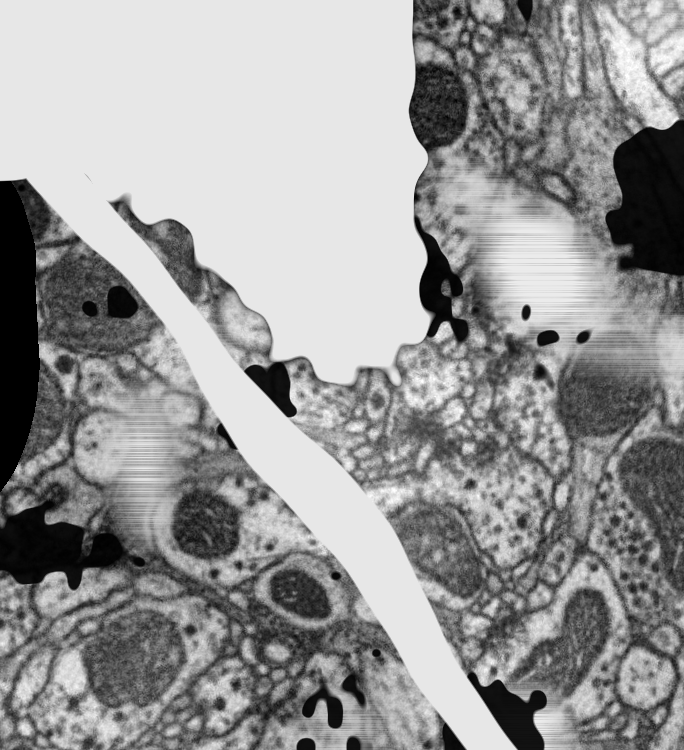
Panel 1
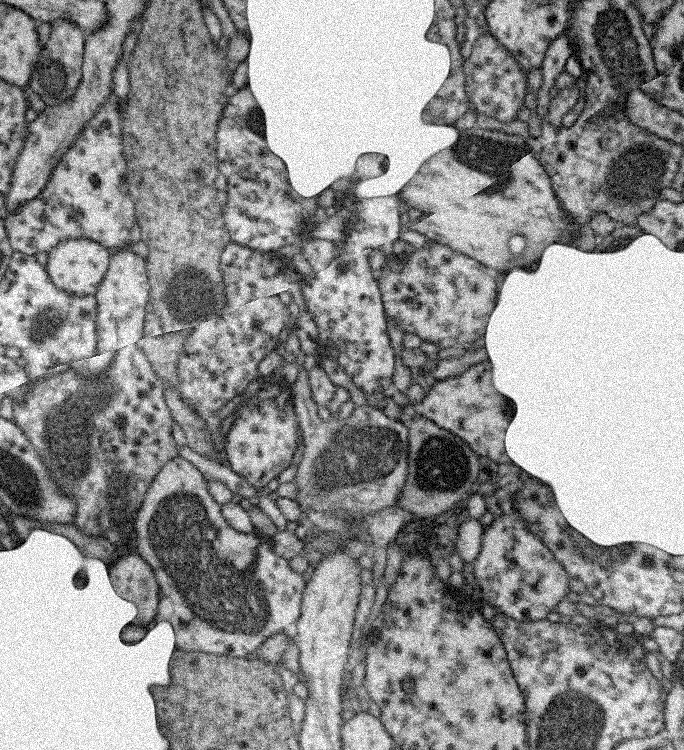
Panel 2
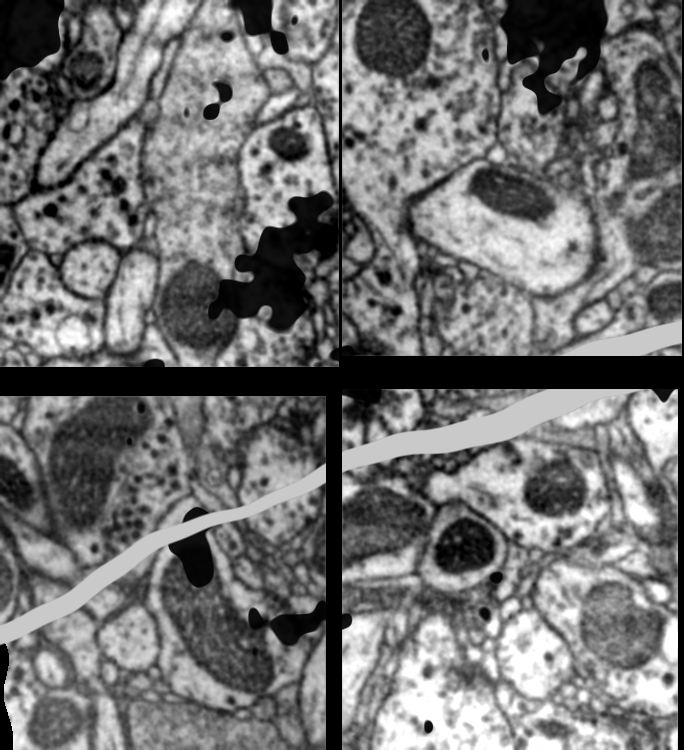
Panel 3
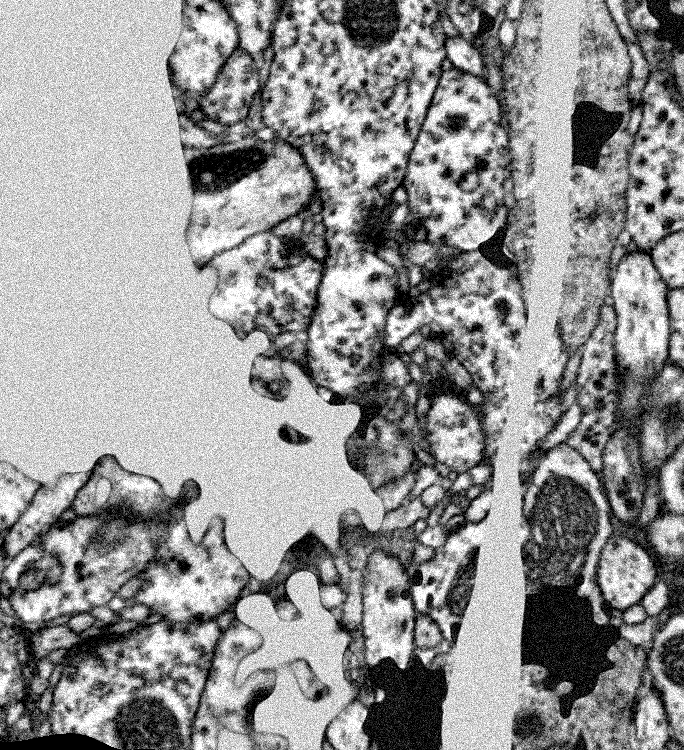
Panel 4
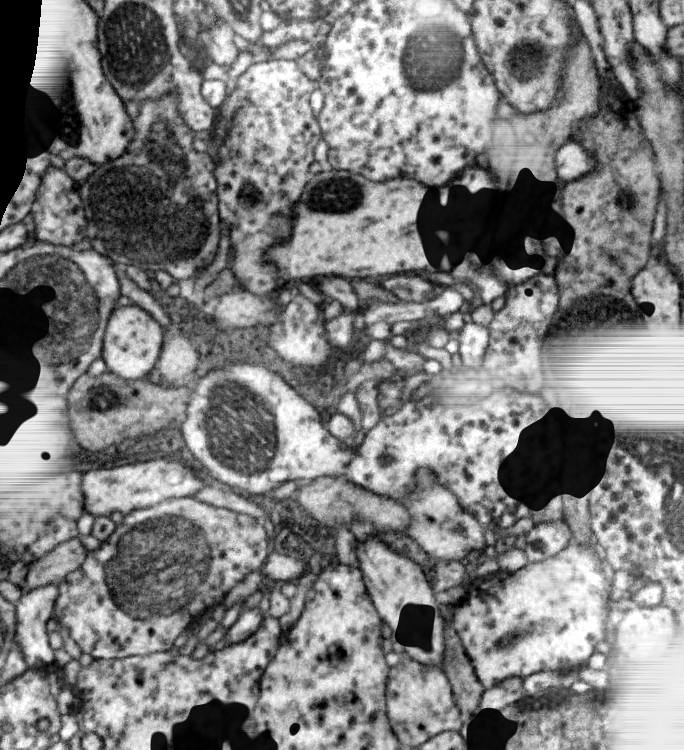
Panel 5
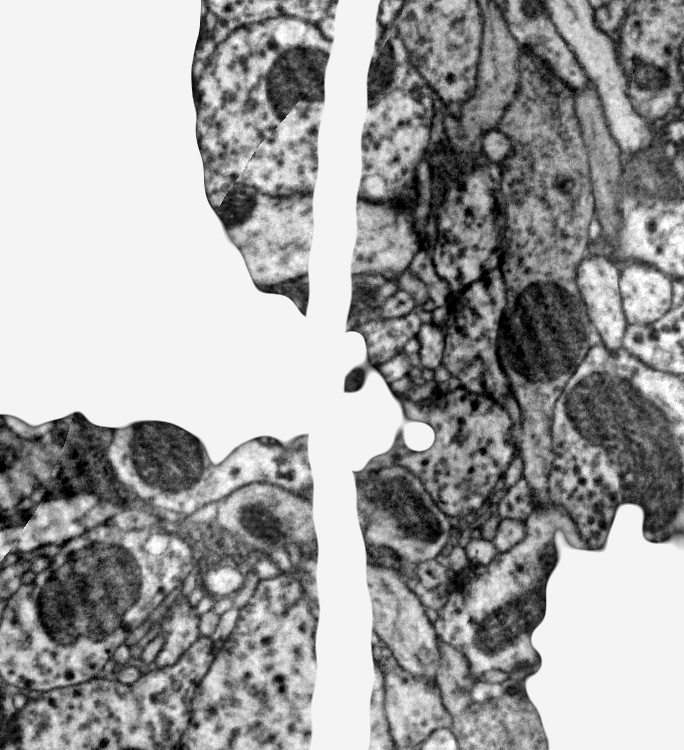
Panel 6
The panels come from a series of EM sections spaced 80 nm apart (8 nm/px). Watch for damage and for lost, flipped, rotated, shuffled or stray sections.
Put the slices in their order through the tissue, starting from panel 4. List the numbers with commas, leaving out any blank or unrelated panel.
4, 2, 3, 1, 6, 5

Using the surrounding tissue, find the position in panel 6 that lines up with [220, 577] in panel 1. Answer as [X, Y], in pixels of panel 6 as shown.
[179, 508]

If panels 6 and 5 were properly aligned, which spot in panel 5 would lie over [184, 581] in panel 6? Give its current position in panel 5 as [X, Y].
[253, 563]

